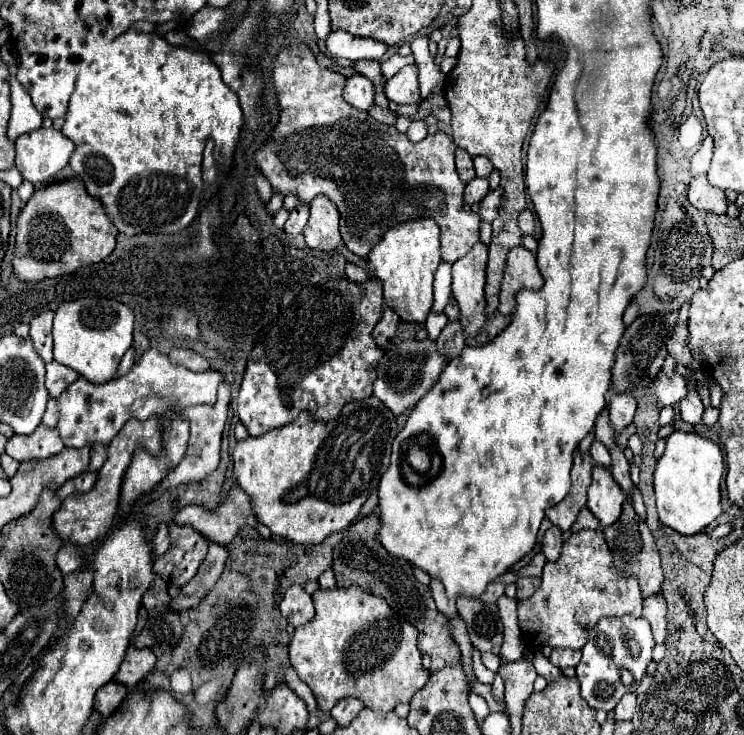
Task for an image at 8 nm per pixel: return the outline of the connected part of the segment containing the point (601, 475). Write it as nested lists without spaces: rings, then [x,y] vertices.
[[[596,465],[592,471],[592,485],[588,487],[586,507],[592,511],[592,515],[600,521],[602,527],[608,527],[618,521],[624,499],[626,495],[620,485],[616,485],[610,471]]]

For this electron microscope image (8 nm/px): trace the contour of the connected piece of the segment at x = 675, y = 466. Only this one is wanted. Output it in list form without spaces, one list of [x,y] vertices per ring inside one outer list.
[[[674,431],[666,441],[664,455],[658,459],[654,471],[654,491],[660,521],[682,535],[696,535],[704,531],[718,515],[722,515],[722,477],[724,455],[716,441],[698,433]]]

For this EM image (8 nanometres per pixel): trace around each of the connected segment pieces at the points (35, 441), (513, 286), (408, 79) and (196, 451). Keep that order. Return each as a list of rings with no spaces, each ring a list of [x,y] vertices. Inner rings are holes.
[[[38,425],[36,431],[30,435],[14,435],[6,445],[6,453],[20,463],[28,459],[52,457],[62,449],[64,449],[64,443],[58,435],[58,429],[54,427],[50,429],[44,425]]]
[[[514,247],[508,253],[504,281],[500,287],[500,305],[498,313],[510,315],[516,309],[516,293],[520,289],[540,289],[542,277],[536,267],[536,255],[524,247]]]
[[[408,65],[392,75],[386,85],[384,93],[390,101],[404,105],[404,103],[420,103],[420,89],[418,89],[418,71],[416,65]]]
[[[222,383],[220,389],[218,389],[218,401],[214,405],[196,405],[196,407],[188,407],[188,409],[182,411],[182,415],[190,421],[190,443],[188,443],[186,457],[156,487],[156,491],[152,493],[152,499],[158,497],[160,493],[164,493],[168,487],[200,481],[200,479],[204,479],[206,475],[210,475],[218,467],[218,463],[220,463],[220,437],[222,437],[222,429],[224,429],[226,415],[228,415],[228,403],[230,403],[230,385]]]

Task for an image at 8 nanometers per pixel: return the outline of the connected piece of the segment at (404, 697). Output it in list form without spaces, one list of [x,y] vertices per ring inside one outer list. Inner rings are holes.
[[[360,587],[332,591],[318,589],[312,599],[316,617],[308,625],[296,629],[290,641],[290,663],[298,677],[310,687],[322,711],[330,711],[342,697],[352,695],[360,697],[372,711],[390,713],[398,703],[410,703],[412,695],[428,683],[430,673],[422,667],[420,651],[416,645],[418,629],[412,623],[398,619],[394,611],[388,609],[384,599],[370,595]]]

